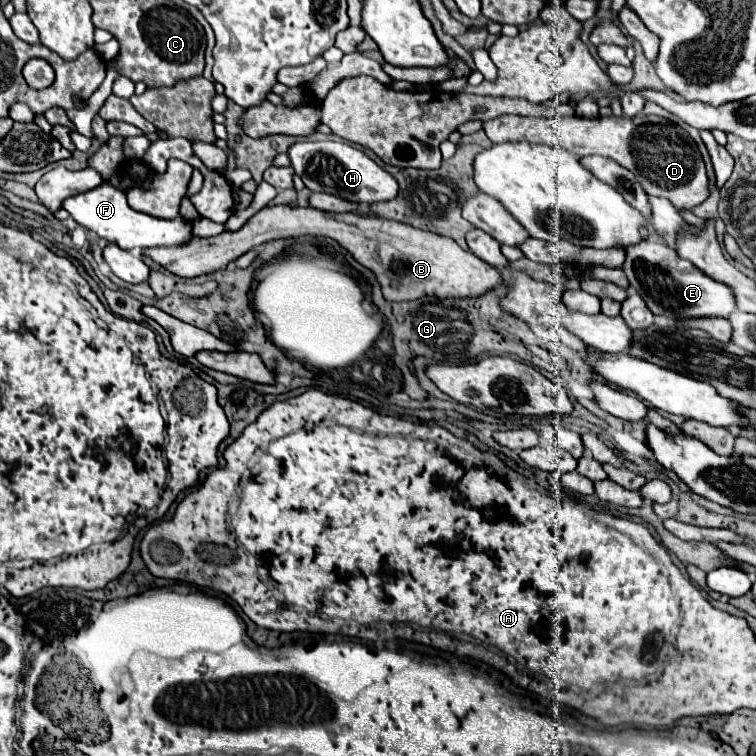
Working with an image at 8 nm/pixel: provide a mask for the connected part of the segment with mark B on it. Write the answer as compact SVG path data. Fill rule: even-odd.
M266 206L256 212L238 232L224 232L212 238L194 238L172 248L148 248L142 254L150 256L176 276L194 278L218 268L226 268L238 256L264 242L294 236L326 236L336 240L356 258L356 262L374 272L388 302L406 302L422 296L478 296L502 282L500 272L494 266L482 262L472 252L462 250L450 238L378 216L362 216L356 212L332 214L300 206Z

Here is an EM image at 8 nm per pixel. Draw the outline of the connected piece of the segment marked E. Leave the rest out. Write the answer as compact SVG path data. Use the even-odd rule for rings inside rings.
M646 240L626 248L626 262L622 268L630 280L630 286L646 300L652 314L666 316L670 320L696 320L696 318L728 318L736 308L734 292L698 270L692 262L680 258L672 248L662 242Z

